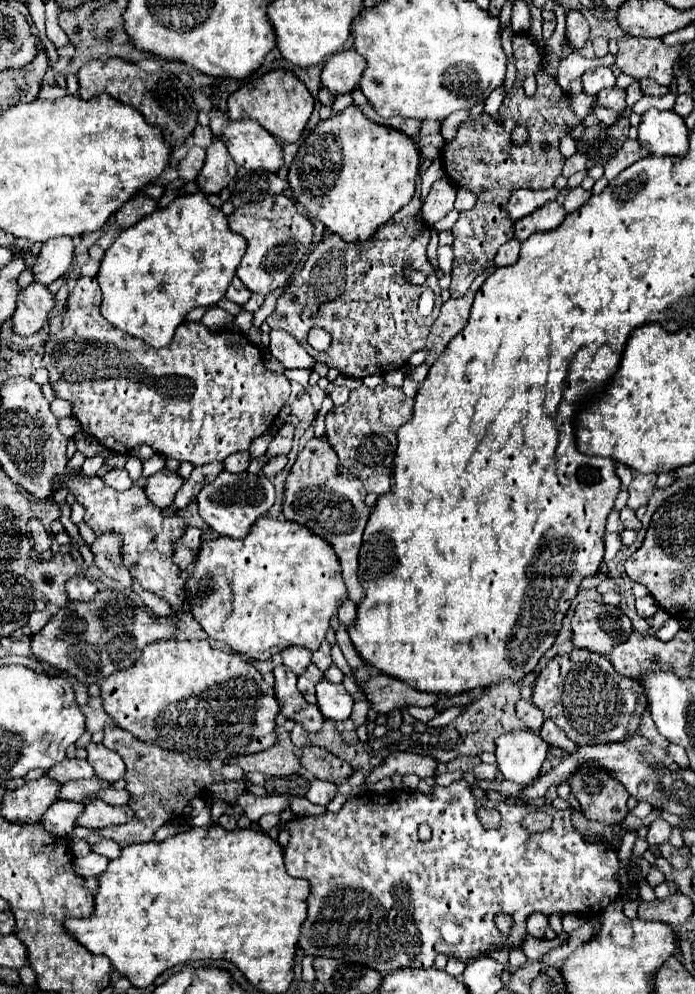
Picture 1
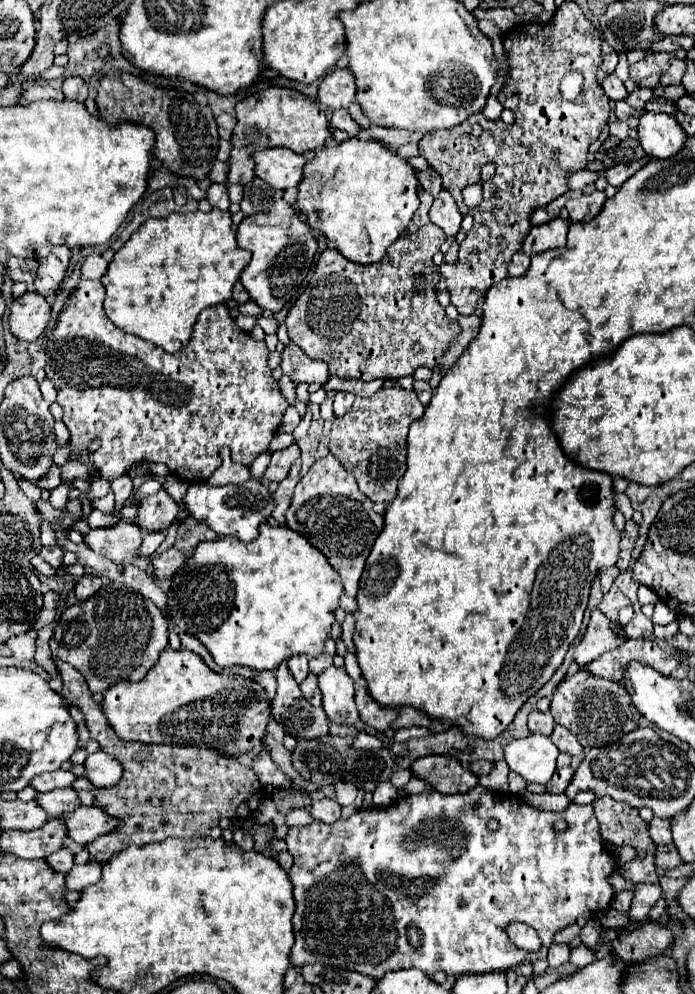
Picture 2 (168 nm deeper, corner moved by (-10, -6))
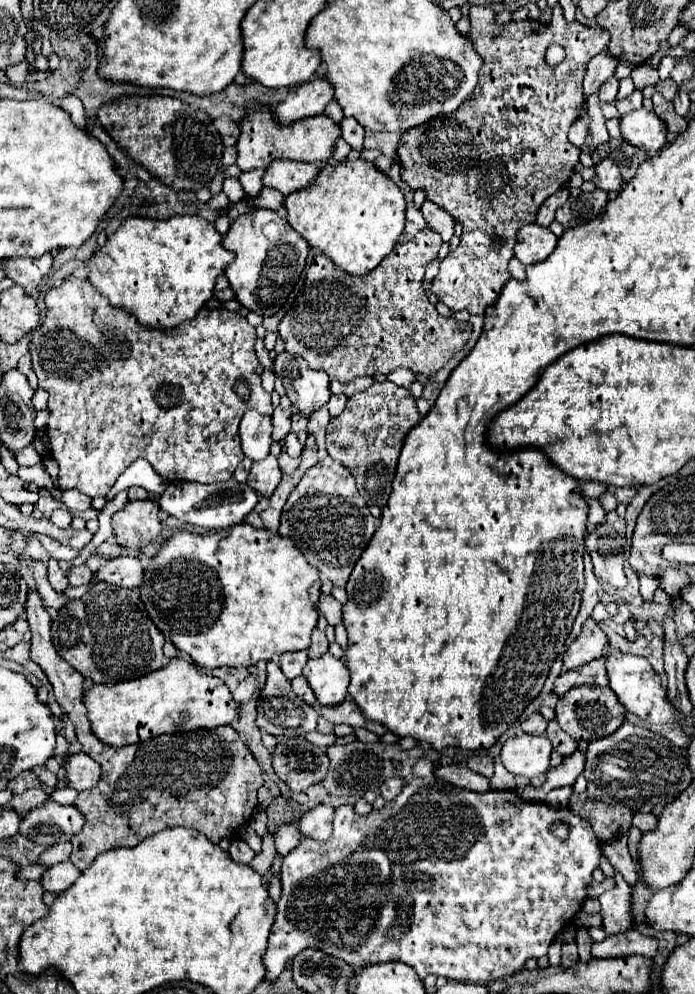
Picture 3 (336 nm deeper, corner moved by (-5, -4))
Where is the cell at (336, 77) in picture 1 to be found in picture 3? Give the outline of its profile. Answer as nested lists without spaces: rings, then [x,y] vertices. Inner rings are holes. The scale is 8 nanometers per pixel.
[[[313,78],[289,92],[289,96],[273,108],[275,116],[289,124],[307,116],[323,114],[325,106],[333,100],[333,86],[327,78]]]

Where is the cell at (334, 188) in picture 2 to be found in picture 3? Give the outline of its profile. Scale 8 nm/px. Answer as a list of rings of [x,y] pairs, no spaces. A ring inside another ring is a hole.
[[[347,158],[341,164],[325,164],[315,182],[285,198],[289,224],[325,256],[333,258],[341,270],[365,276],[399,242],[405,228],[407,202],[401,188],[373,162]]]

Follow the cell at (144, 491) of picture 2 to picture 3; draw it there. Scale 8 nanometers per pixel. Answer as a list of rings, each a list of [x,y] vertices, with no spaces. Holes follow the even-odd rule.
[[[235,478],[215,484],[169,482],[165,492],[157,500],[163,512],[179,518],[181,522],[189,522],[207,530],[223,530],[241,524],[245,516],[257,506],[257,502],[259,502],[259,494],[253,488],[249,488],[245,482],[237,482]]]

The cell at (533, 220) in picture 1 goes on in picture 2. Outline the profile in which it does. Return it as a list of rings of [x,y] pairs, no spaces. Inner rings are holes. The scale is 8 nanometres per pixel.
[[[554,218],[542,226],[532,226],[532,230],[524,240],[522,252],[532,256],[546,250],[562,248],[566,244],[566,232],[568,232],[568,222],[562,218]]]

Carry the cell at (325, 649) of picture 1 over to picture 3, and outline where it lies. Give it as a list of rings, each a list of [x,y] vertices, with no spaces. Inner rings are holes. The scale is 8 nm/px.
[[[315,628],[313,630],[313,638],[311,638],[311,646],[307,650],[307,656],[309,658],[319,658],[321,654],[327,652],[327,646],[329,646],[329,642],[325,638],[325,632],[321,632],[319,628]]]

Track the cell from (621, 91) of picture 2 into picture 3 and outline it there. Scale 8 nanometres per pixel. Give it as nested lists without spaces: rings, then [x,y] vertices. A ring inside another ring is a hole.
[[[609,78],[607,82],[603,82],[599,88],[599,100],[601,102],[615,102],[617,100],[617,88],[619,88],[617,78]]]

